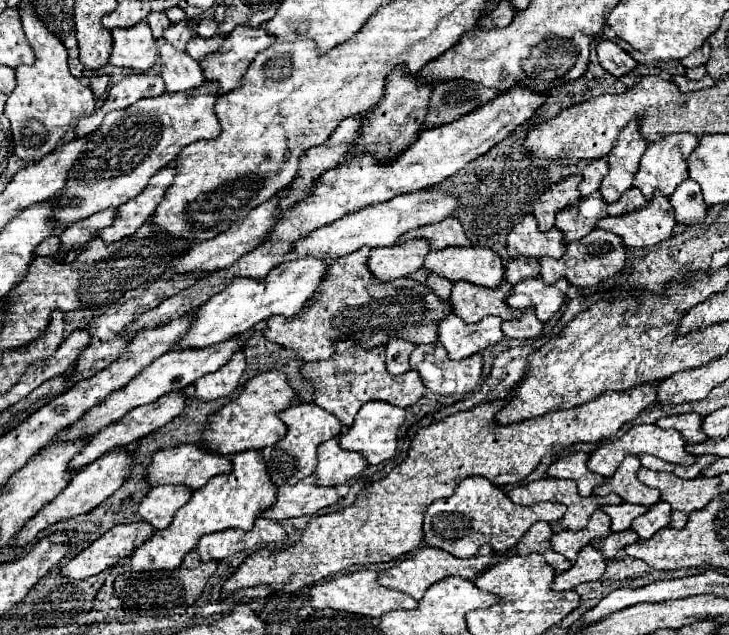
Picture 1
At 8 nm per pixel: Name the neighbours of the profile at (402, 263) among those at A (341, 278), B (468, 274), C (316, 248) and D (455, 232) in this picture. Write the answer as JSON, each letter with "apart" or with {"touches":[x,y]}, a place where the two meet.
{"A":{"touches":[376,277]},"B":{"touches":[425,257]},"C":{"touches":[382,246]},"D":{"touches":[416,238]}}

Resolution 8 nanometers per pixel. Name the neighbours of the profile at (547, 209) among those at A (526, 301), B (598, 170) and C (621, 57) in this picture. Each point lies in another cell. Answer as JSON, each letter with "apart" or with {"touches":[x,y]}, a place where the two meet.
{"A":"apart","B":{"touches":[578,186]},"C":"apart"}

